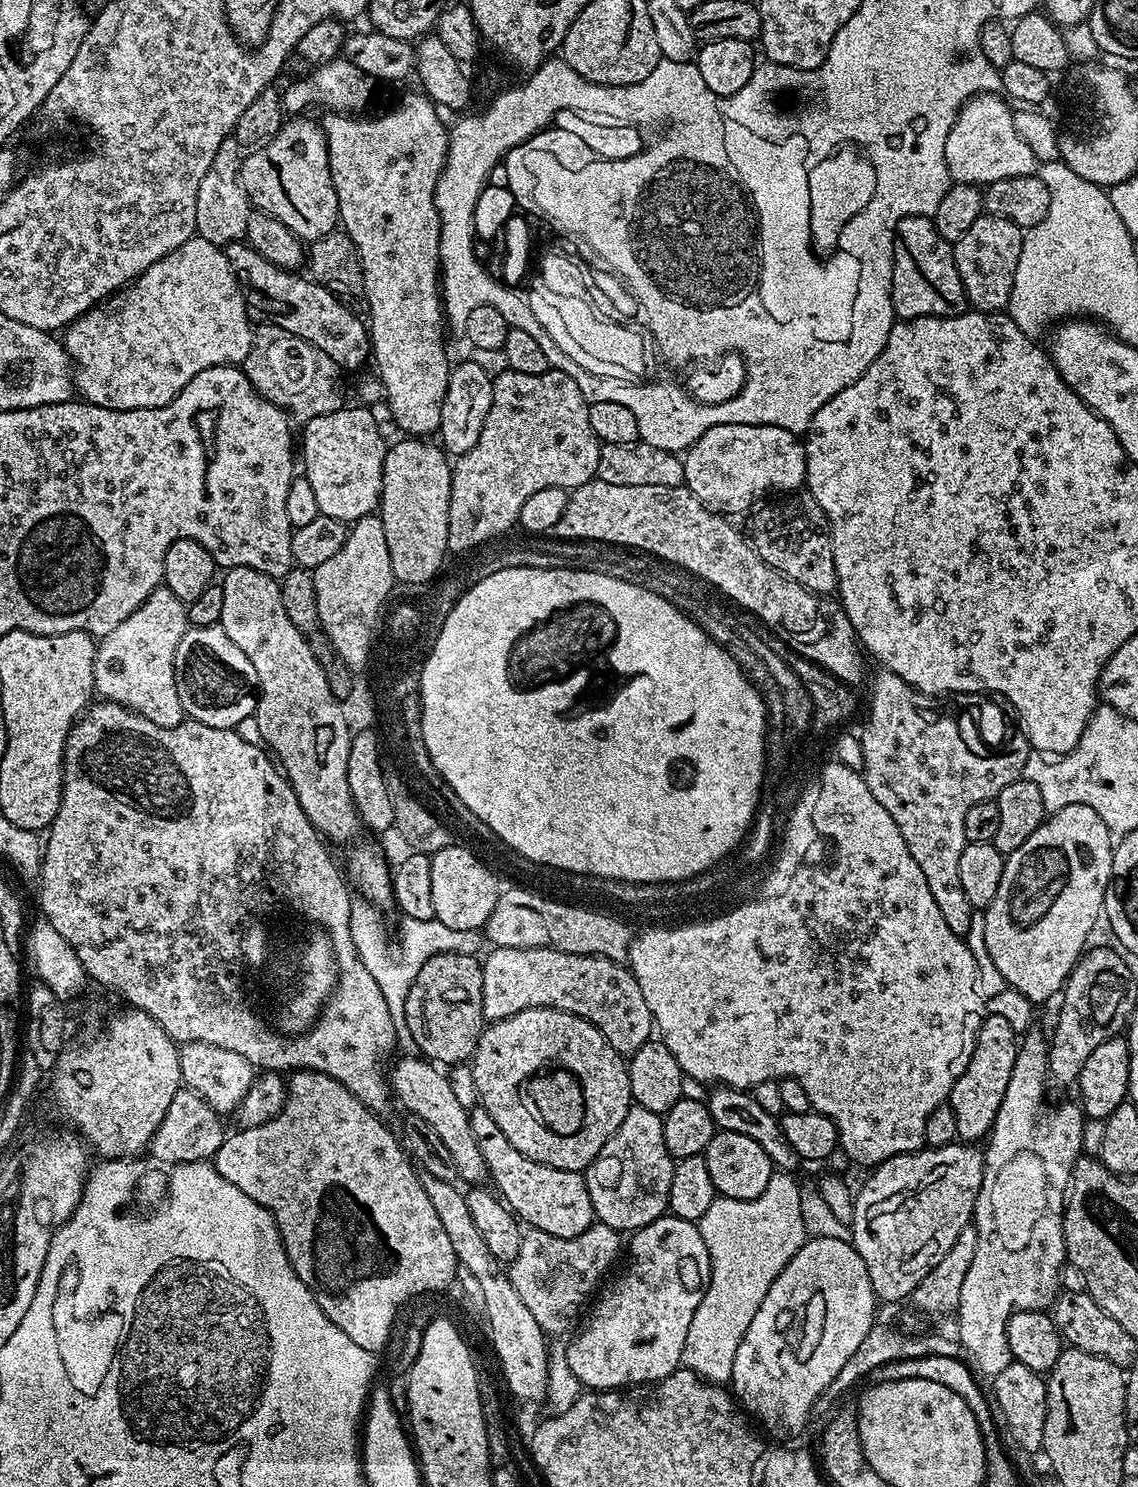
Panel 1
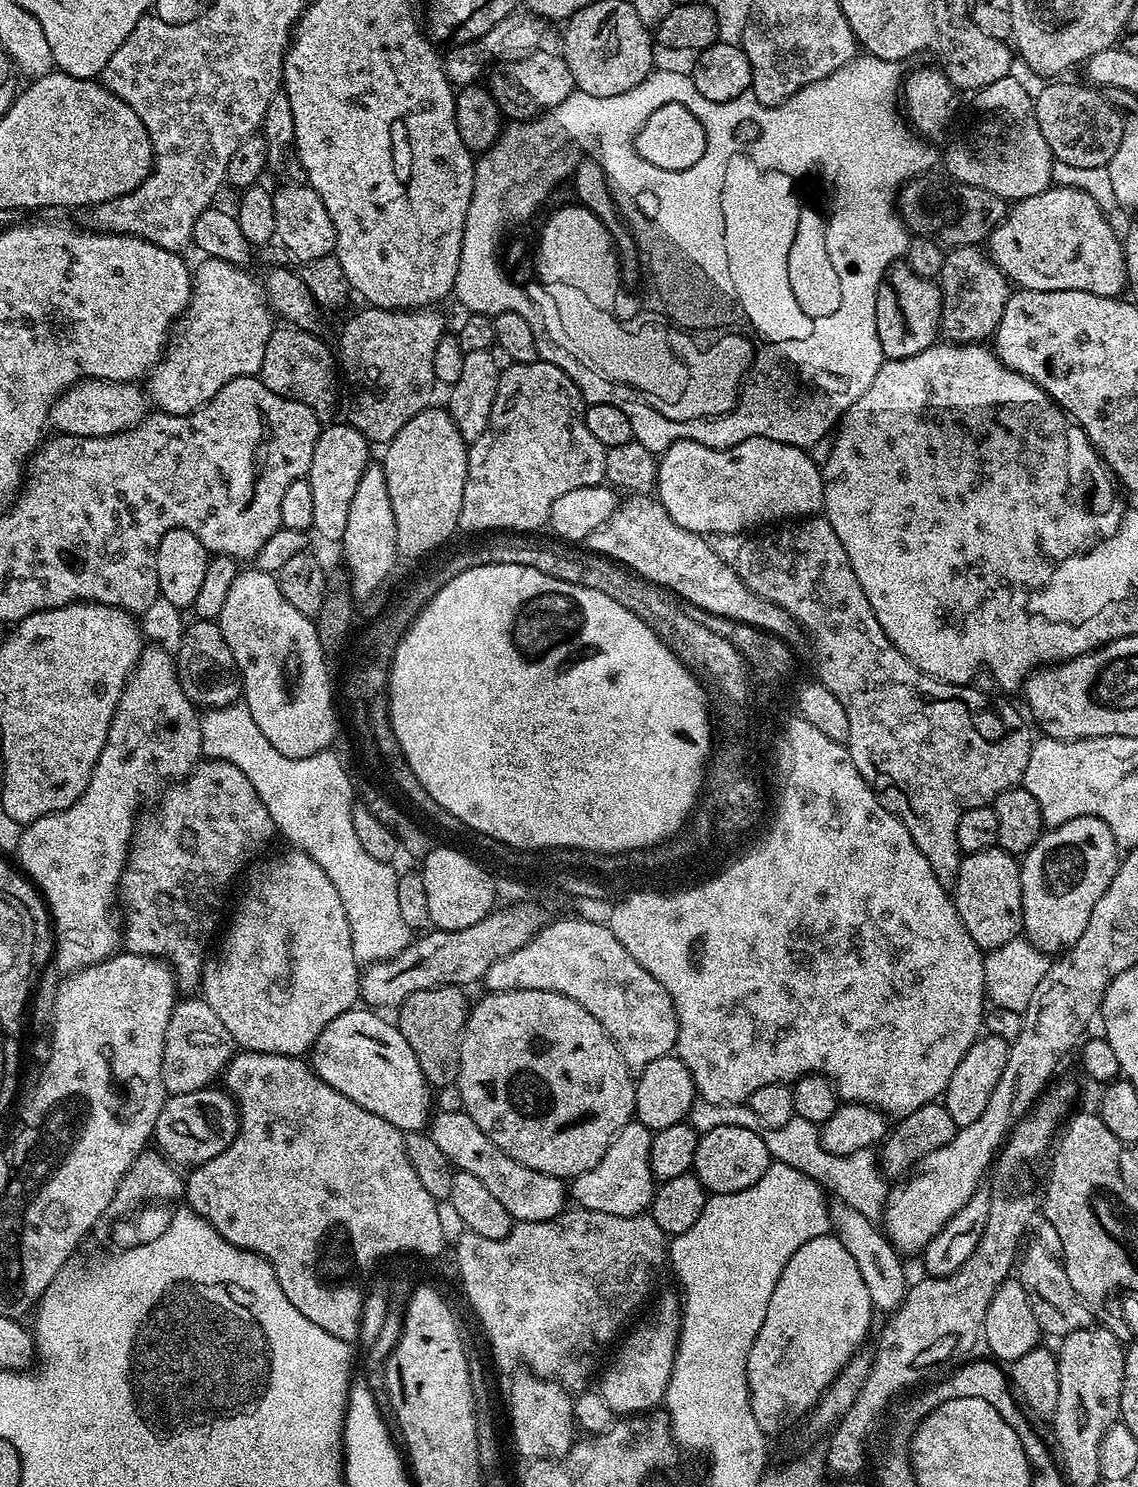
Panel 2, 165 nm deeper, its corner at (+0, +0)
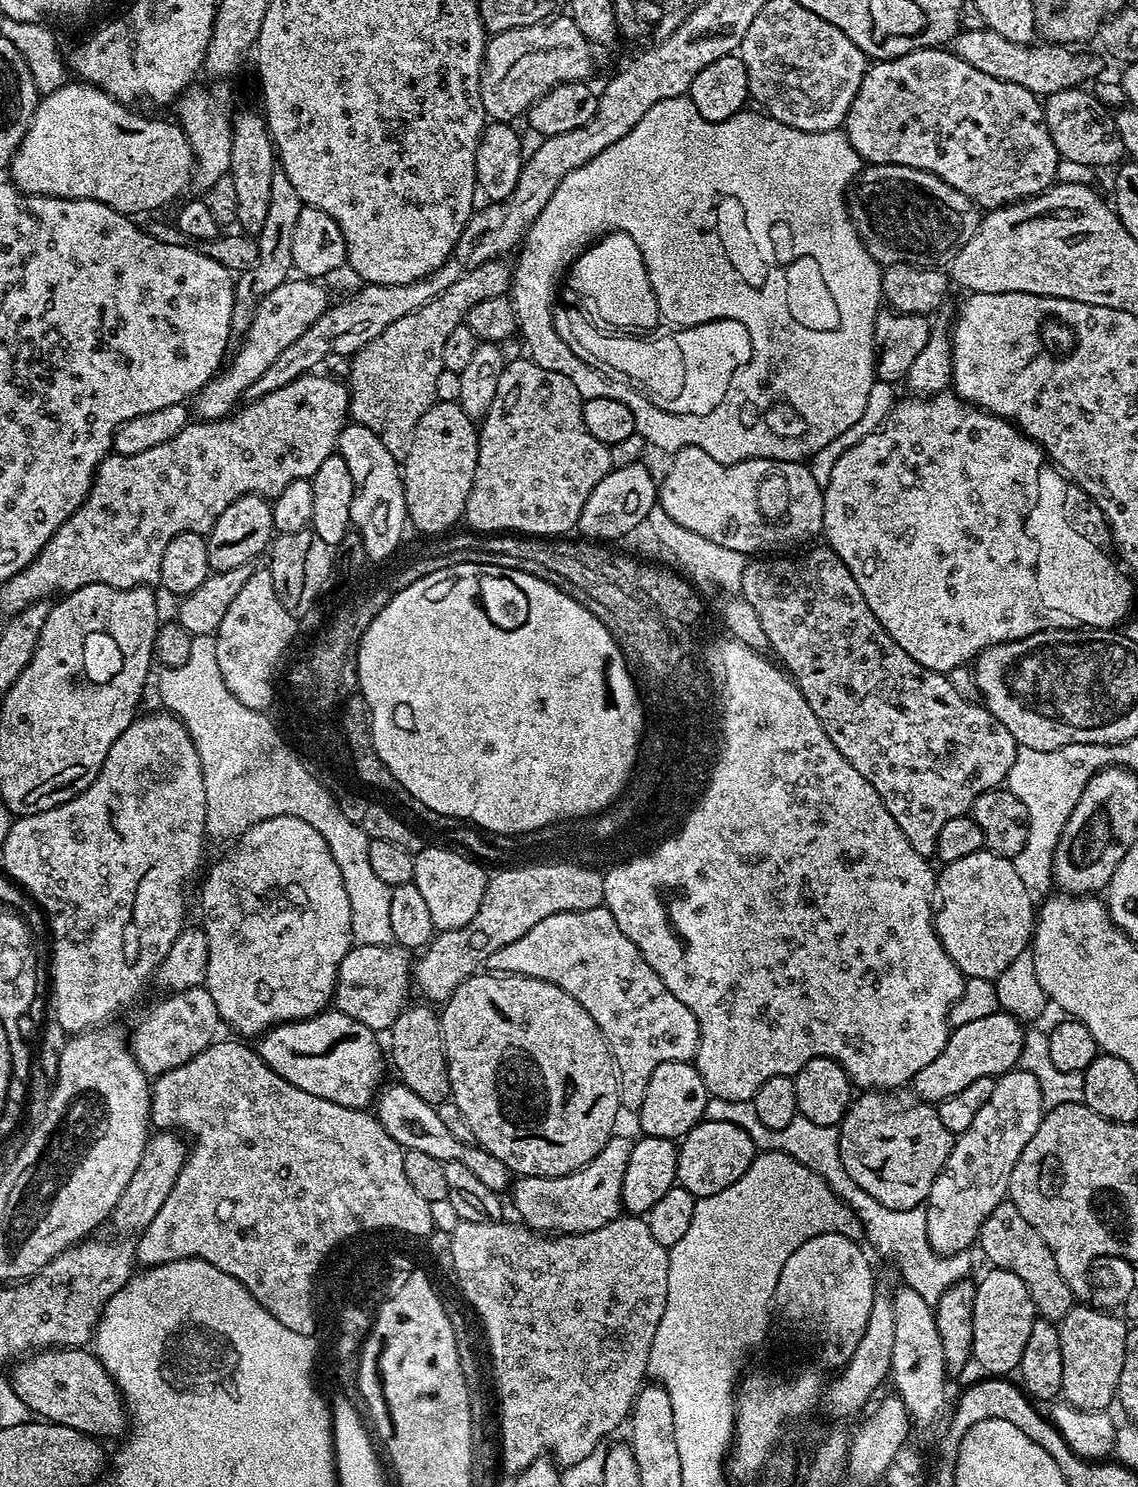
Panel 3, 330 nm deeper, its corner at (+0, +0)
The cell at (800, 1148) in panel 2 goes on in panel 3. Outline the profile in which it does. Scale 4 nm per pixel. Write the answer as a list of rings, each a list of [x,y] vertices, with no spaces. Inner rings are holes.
[[[709,1098],[706,1102],[704,1119],[710,1122],[734,1122],[734,1126],[750,1134],[760,1152],[781,1152],[820,1175],[829,1184],[833,1194],[843,1204],[847,1204],[850,1210],[854,1210],[858,1222],[862,1222],[867,1247],[873,1253],[876,1251],[878,1255],[893,1260],[904,1279],[901,1281],[910,1290],[922,1294],[928,1304],[935,1305],[947,1288],[960,1280],[969,1279],[968,1271],[972,1268],[973,1255],[971,1251],[959,1252],[953,1256],[938,1254],[930,1246],[928,1236],[923,1231],[924,1218],[920,1208],[911,1208],[905,1212],[890,1210],[890,1206],[882,1206],[878,1198],[870,1198],[870,1194],[866,1194],[866,1190],[862,1190],[862,1186],[858,1186],[858,1182],[846,1174],[846,1166],[842,1166],[842,1154],[838,1150],[839,1127],[818,1126],[818,1122],[810,1122],[810,1118],[798,1114],[794,1122],[782,1126],[782,1130],[770,1130],[770,1126],[765,1126],[762,1118],[758,1118],[751,1102],[715,1098]]]

